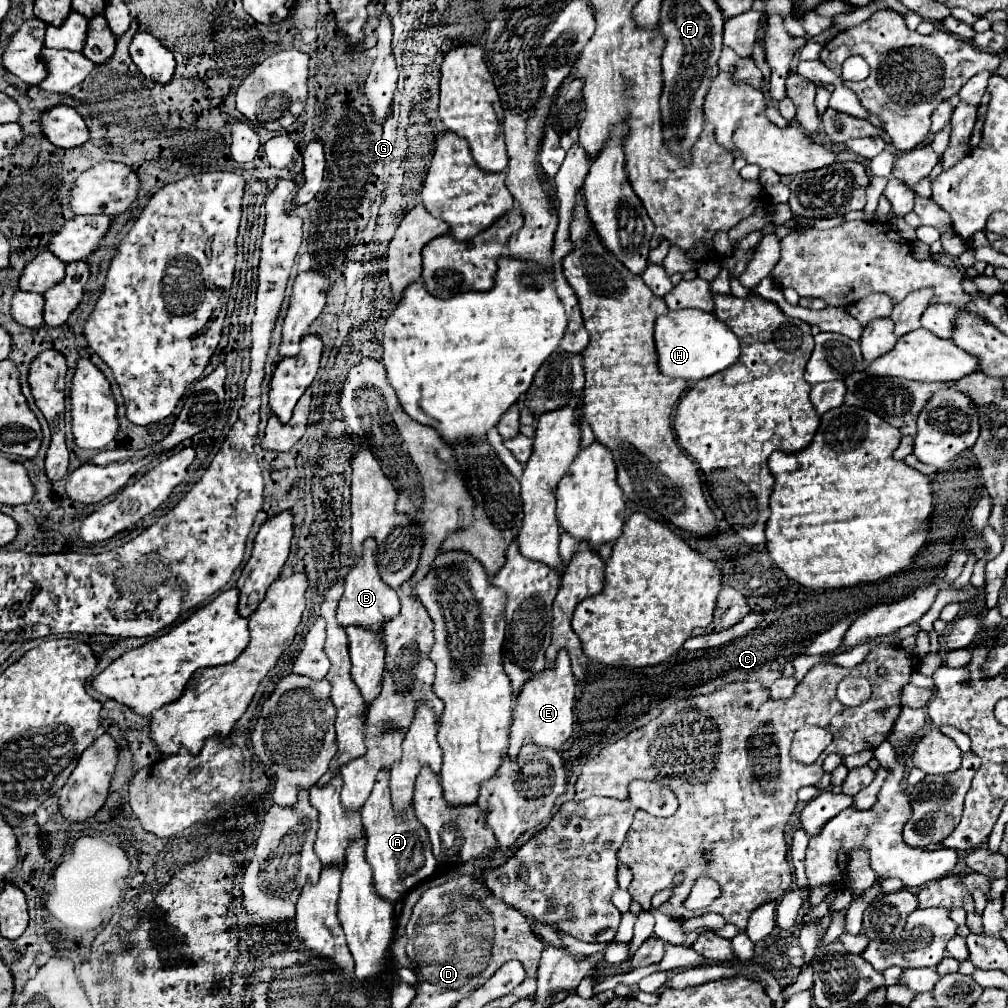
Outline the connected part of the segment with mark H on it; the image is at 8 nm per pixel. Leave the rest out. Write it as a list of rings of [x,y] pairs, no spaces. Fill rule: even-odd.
[[[700,309],[670,311],[668,315],[660,315],[656,319],[654,341],[660,373],[668,377],[682,377],[688,383],[696,383],[722,369],[728,369],[738,361],[740,355],[740,341],[736,335],[712,313]]]

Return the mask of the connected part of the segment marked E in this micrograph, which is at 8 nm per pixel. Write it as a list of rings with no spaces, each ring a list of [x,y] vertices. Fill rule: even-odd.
[[[560,651],[556,657],[554,667],[546,667],[544,673],[536,675],[518,695],[518,703],[514,707],[514,721],[510,729],[510,747],[508,747],[508,759],[516,761],[520,747],[530,739],[536,747],[548,747],[548,749],[560,749],[574,731],[574,675],[570,669],[568,653]]]

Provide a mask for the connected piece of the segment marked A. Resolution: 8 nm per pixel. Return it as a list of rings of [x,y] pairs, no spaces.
[[[380,773],[380,781],[376,781],[368,801],[360,809],[360,815],[366,831],[366,863],[372,867],[374,889],[378,897],[396,903],[406,897],[412,887],[434,875],[438,861],[432,857],[428,833],[416,821],[412,807],[404,817],[396,817],[396,813],[392,813],[388,797],[388,773]]]

